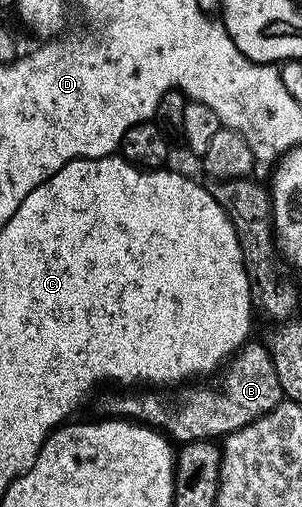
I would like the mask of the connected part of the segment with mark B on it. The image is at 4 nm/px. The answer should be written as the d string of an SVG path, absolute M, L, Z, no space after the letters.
M247 342L230 357L221 369L215 388L190 388L183 396L169 396L169 391L142 390L139 396L114 396L106 408L111 417L125 418L158 429L171 441L190 444L194 440L225 438L236 430L256 422L281 404L284 397L280 378L276 378L276 366L265 343Z

